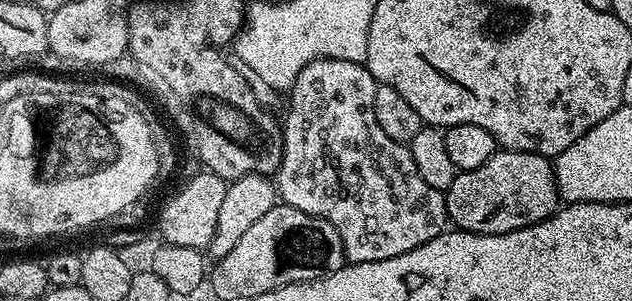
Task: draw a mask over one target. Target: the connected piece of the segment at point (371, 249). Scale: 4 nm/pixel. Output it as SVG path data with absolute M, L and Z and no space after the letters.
M315 59L301 73L297 73L295 83L289 88L291 95L291 112L287 120L282 120L283 128L283 160L277 172L277 195L286 206L293 209L301 209L301 213L309 213L329 221L337 233L341 233L343 242L343 257L347 263L372 263L373 261L385 261L389 257L401 257L401 253L409 253L409 249L417 249L433 237L443 234L448 230L449 220L447 218L447 201L444 192L425 185L421 173L417 173L417 165L413 165L411 148L406 143L393 141L381 125L377 125L377 113L375 112L375 78L369 73L369 69L363 63L354 63L344 59Z

